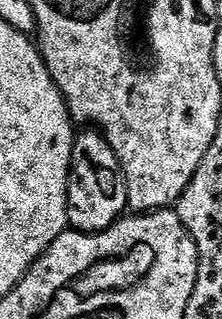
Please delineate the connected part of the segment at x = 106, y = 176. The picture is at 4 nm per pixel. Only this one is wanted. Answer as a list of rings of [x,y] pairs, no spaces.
[[[96,129],[83,131],[86,132],[79,132],[72,144],[67,185],[67,219],[73,230],[96,234],[112,227],[127,212],[128,194],[120,162],[104,135]]]

